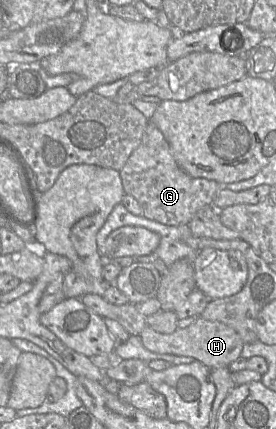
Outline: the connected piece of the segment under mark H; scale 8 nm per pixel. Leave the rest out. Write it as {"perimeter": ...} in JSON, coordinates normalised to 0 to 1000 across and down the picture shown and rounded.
{"perimeter":[[[717,739],[685,762],[645,765],[623,779],[572,776],[533,758],[504,786],[522,809],[554,823],[696,832],[757,860],[830,855],[844,841],[873,832],[884,804],[877,788],[848,767],[728,739]]]}

